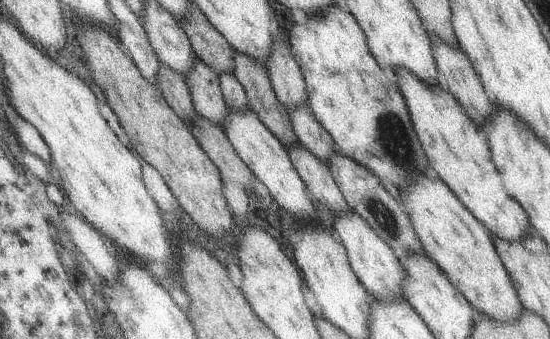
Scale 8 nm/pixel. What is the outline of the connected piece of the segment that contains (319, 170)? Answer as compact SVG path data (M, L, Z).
M298 143L290 145L286 150L312 198L324 204L335 216L350 211L344 195L323 160Z

